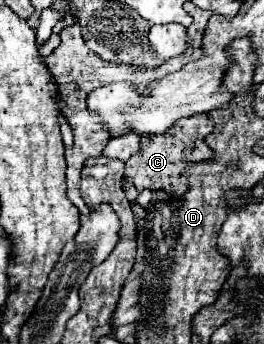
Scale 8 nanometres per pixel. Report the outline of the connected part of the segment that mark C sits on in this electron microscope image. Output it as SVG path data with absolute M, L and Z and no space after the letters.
M194 114L190 118L180 118L168 132L164 134L142 134L140 150L126 160L124 164L124 194L130 202L136 200L138 192L144 188L150 190L166 190L170 196L182 198L186 192L186 182L182 170L186 162L200 162L212 158L212 150L204 144L204 136L212 132L212 122L206 114Z

